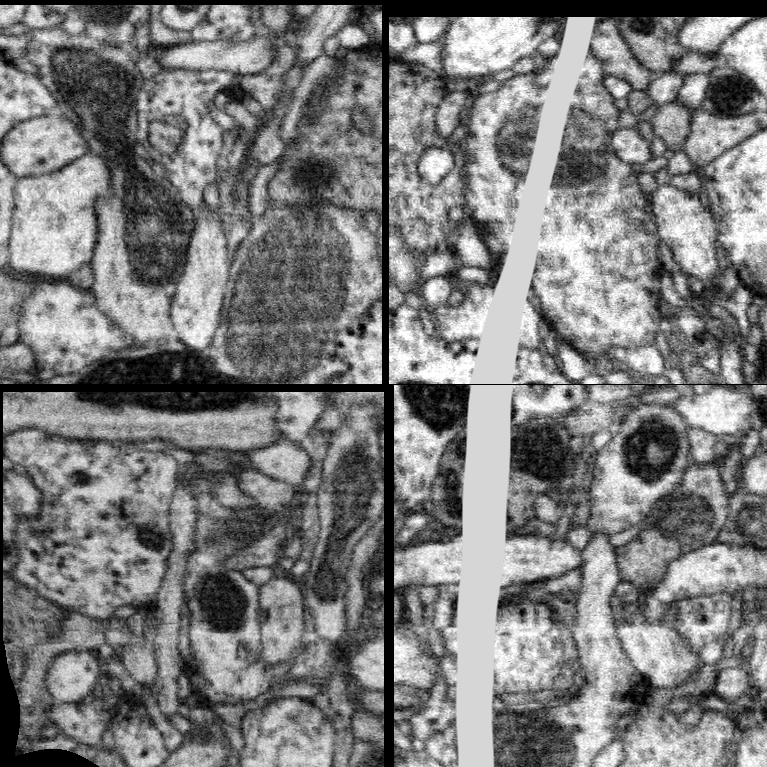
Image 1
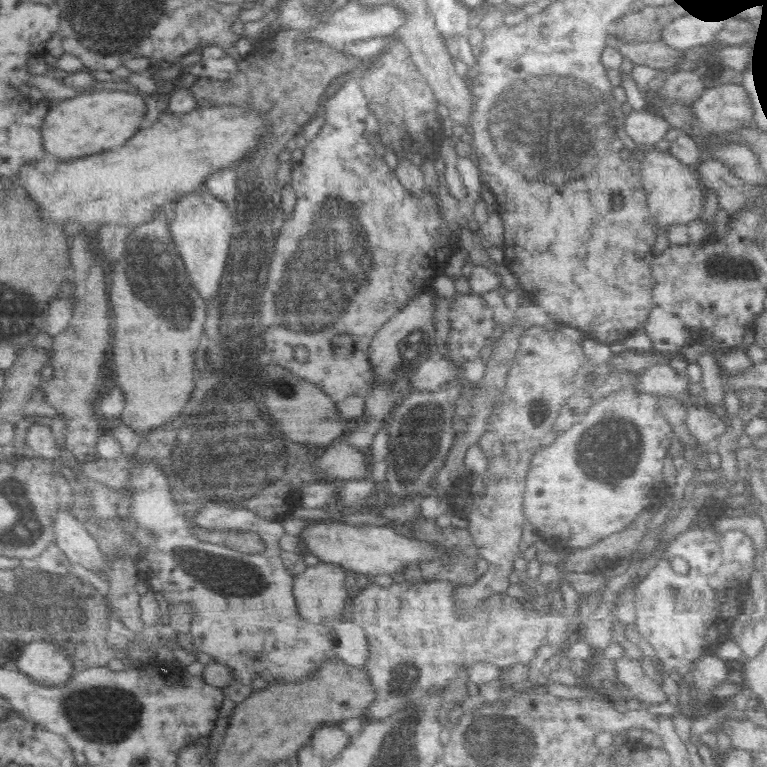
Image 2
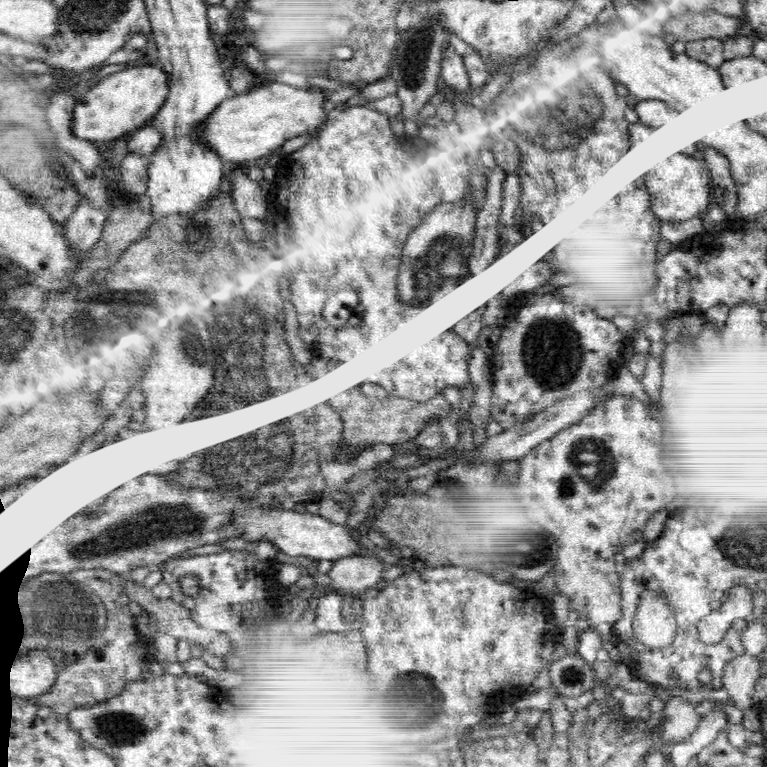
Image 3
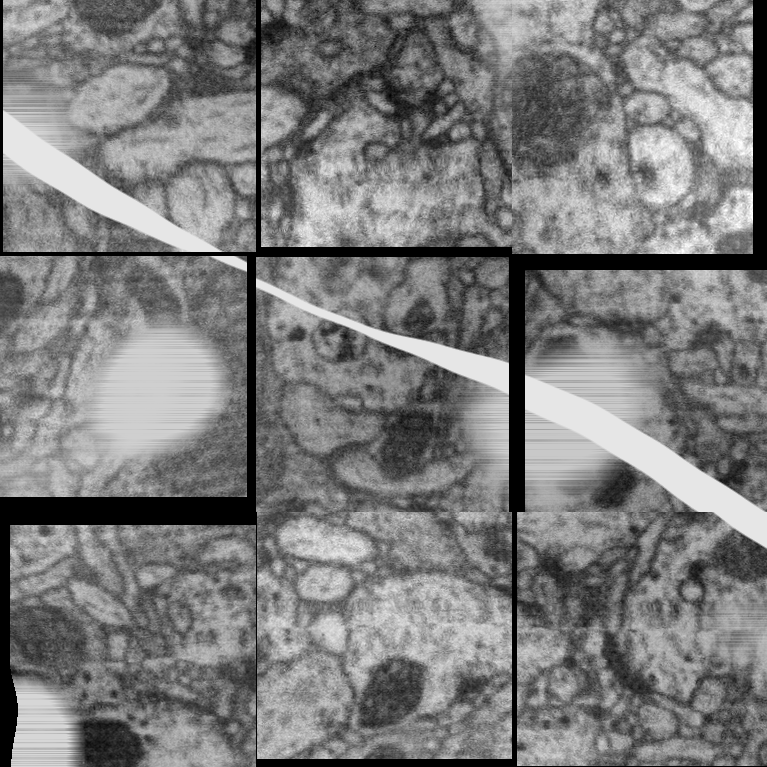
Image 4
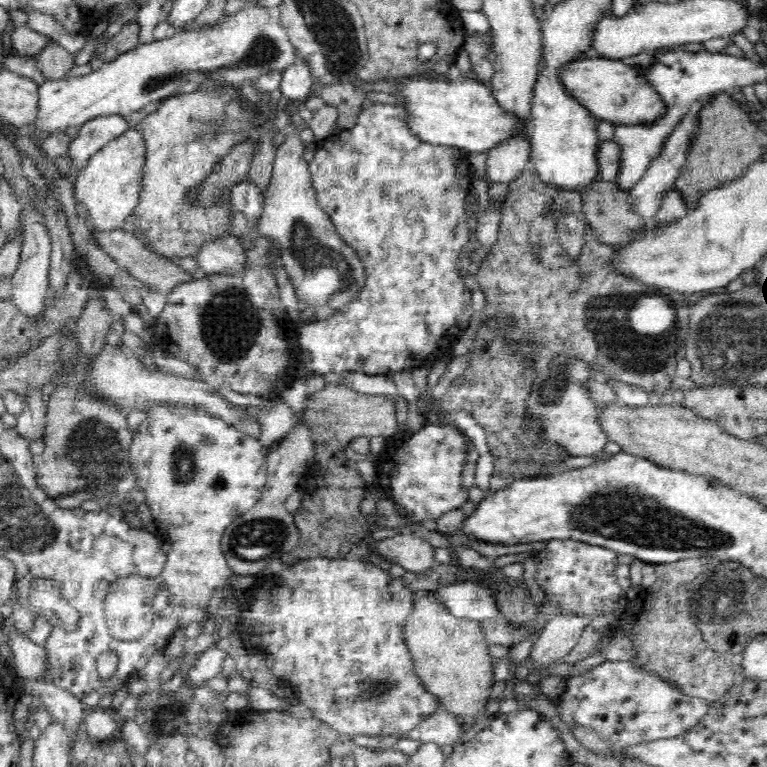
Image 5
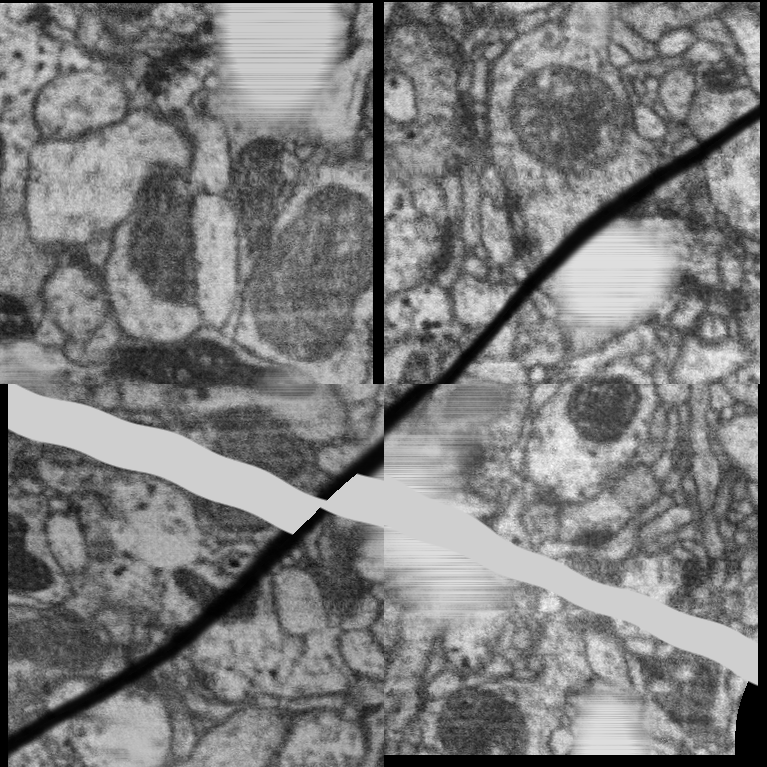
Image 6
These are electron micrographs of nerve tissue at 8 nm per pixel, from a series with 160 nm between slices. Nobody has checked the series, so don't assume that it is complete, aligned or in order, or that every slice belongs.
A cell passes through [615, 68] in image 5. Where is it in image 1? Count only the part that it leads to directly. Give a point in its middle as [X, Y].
[46, 144]

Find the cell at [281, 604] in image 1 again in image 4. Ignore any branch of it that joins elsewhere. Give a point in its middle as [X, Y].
[328, 586]

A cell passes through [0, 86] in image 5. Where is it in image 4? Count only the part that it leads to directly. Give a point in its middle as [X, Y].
[735, 76]

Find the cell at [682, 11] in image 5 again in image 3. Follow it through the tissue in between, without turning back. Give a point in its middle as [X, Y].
[30, 19]

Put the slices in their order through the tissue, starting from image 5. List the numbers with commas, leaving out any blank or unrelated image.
5, 3, 4, 2, 6, 1

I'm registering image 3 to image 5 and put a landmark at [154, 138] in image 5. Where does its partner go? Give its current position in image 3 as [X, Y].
[613, 123]

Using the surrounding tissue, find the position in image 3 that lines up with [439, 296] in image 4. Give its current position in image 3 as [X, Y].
[440, 285]

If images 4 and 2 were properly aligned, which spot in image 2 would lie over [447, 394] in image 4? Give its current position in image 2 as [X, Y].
[456, 382]

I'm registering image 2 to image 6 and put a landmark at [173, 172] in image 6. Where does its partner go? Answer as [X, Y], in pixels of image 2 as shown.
[169, 187]

